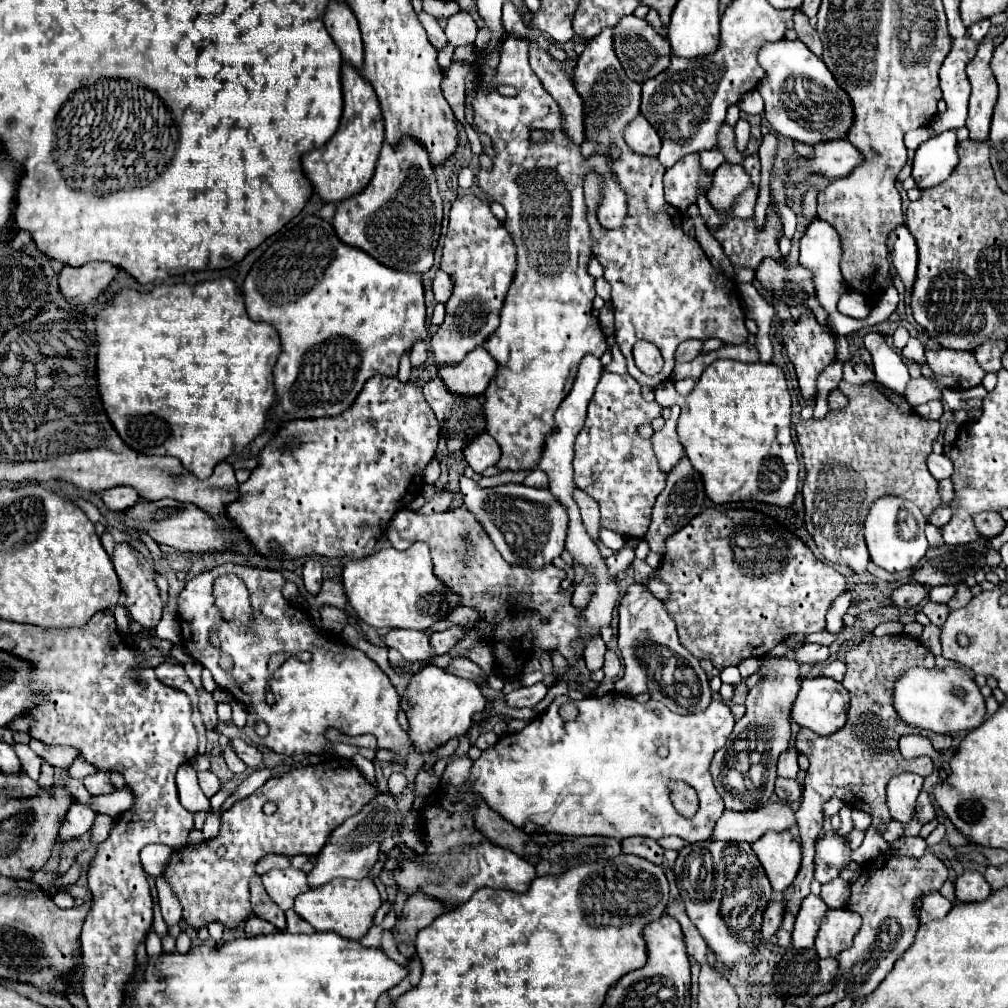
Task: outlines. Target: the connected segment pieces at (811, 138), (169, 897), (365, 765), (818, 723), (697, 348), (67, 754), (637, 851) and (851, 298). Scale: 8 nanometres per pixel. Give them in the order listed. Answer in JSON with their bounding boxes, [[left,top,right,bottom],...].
[[757,40,853,146],[157,876,181,926],[353,754,375,782],[791,678,849,736],[675,340,701,362],[29,738,79,770],[621,836,663,864],[837,290,871,318]]

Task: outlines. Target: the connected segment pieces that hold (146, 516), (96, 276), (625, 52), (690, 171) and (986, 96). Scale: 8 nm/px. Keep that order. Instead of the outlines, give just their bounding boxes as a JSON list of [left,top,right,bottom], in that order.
[[123,500,229,552],[57,262,119,306],[613,14,671,84],[665,154,713,212],[965,38,997,142]]

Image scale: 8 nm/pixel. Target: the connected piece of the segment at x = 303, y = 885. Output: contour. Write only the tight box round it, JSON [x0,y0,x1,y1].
[261,868,309,910]

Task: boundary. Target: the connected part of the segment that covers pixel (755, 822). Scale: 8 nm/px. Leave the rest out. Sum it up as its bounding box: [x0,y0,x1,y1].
[711,802,795,844]

